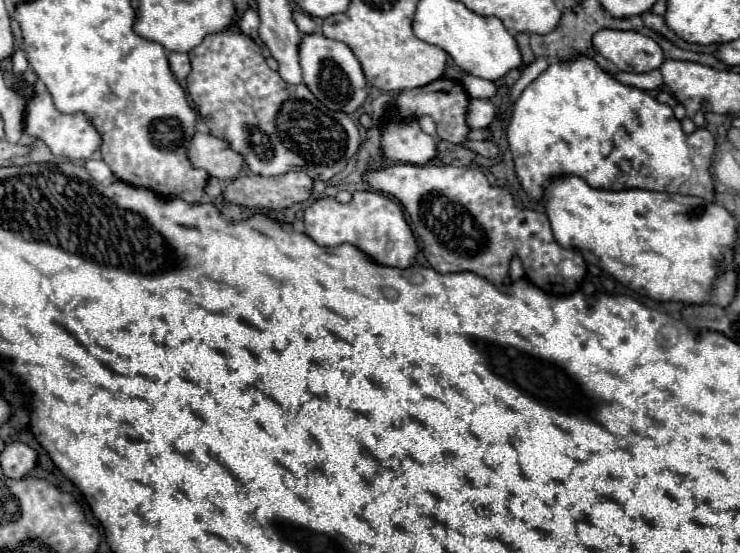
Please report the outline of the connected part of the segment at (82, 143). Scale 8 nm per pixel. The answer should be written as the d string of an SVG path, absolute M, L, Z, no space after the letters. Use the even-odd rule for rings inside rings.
M40 80L36 84L36 94L28 100L26 106L26 132L44 140L52 154L64 156L68 160L88 160L100 146L100 134L92 126L90 118L84 114L62 114L60 110L56 110L50 92Z

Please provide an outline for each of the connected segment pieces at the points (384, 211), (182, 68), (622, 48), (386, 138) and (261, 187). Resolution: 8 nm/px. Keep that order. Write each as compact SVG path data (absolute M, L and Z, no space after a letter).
M354 192L348 204L340 204L336 198L320 198L304 212L306 234L318 246L352 244L372 256L376 262L396 268L408 268L416 256L416 238L404 220L404 214L396 202L380 192Z
M168 52L168 62L170 62L170 70L174 72L174 76L176 76L180 82L190 74L190 60L188 60L188 54Z
M604 28L594 34L592 46L606 60L614 62L622 72L644 74L660 68L660 64L664 62L662 48L640 32Z
M388 122L382 132L382 152L392 162L428 164L438 154L438 142L420 130L418 122Z
M304 172L282 176L238 176L224 188L224 198L256 210L284 210L312 194L312 178Z

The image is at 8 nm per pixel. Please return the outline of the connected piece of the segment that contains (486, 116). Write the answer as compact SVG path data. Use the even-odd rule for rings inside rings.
M472 100L470 110L466 114L466 122L470 128L484 128L496 118L496 106L490 100Z

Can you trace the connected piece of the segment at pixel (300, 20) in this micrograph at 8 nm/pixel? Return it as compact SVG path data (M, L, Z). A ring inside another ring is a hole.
M292 12L292 18L294 18L294 22L296 22L296 26L298 26L298 30L302 34L316 32L316 22L308 14L304 14L304 12Z

